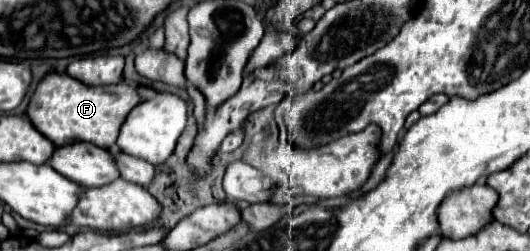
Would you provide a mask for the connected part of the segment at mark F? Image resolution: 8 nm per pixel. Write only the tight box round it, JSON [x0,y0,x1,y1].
[26,71,140,149]

